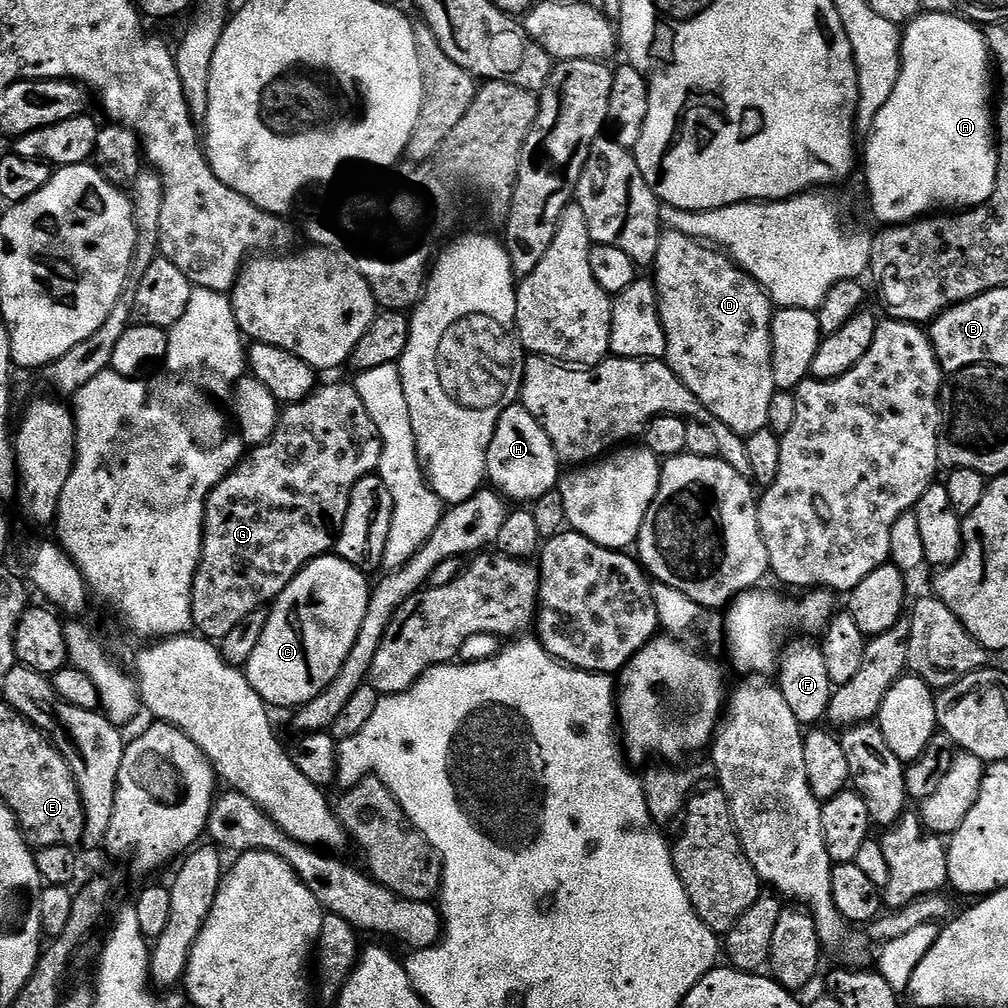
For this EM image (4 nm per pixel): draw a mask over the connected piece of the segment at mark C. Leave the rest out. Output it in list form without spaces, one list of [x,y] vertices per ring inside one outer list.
[[[335,554],[319,556],[312,560],[292,579],[290,586],[282,590],[282,594],[271,605],[268,612],[266,630],[258,642],[258,650],[250,657],[246,666],[246,675],[250,686],[264,703],[276,708],[299,709],[302,704],[309,704],[342,670],[350,650],[354,650],[354,638],[358,638],[358,630],[362,626],[362,618],[366,618],[366,606],[370,595],[370,580],[350,562],[341,560]]]

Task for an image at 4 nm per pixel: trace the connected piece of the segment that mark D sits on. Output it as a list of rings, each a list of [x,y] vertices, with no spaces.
[[[665,231],[661,235],[654,271],[656,271],[654,283],[660,297],[660,321],[664,324],[664,333],[666,334],[664,356],[668,365],[674,370],[674,374],[678,374],[678,378],[682,378],[682,382],[686,382],[686,386],[690,386],[690,390],[694,390],[698,402],[702,402],[702,406],[706,406],[706,410],[710,410],[713,420],[726,422],[726,426],[730,426],[730,430],[734,430],[739,436],[747,438],[750,434],[768,427],[770,398],[774,398],[774,394],[778,391],[774,382],[774,366],[772,365],[772,317],[774,315],[774,305],[768,296],[768,291],[750,274],[743,272],[723,251],[717,250],[707,243],[690,238],[686,234],[678,234],[677,232]]]

